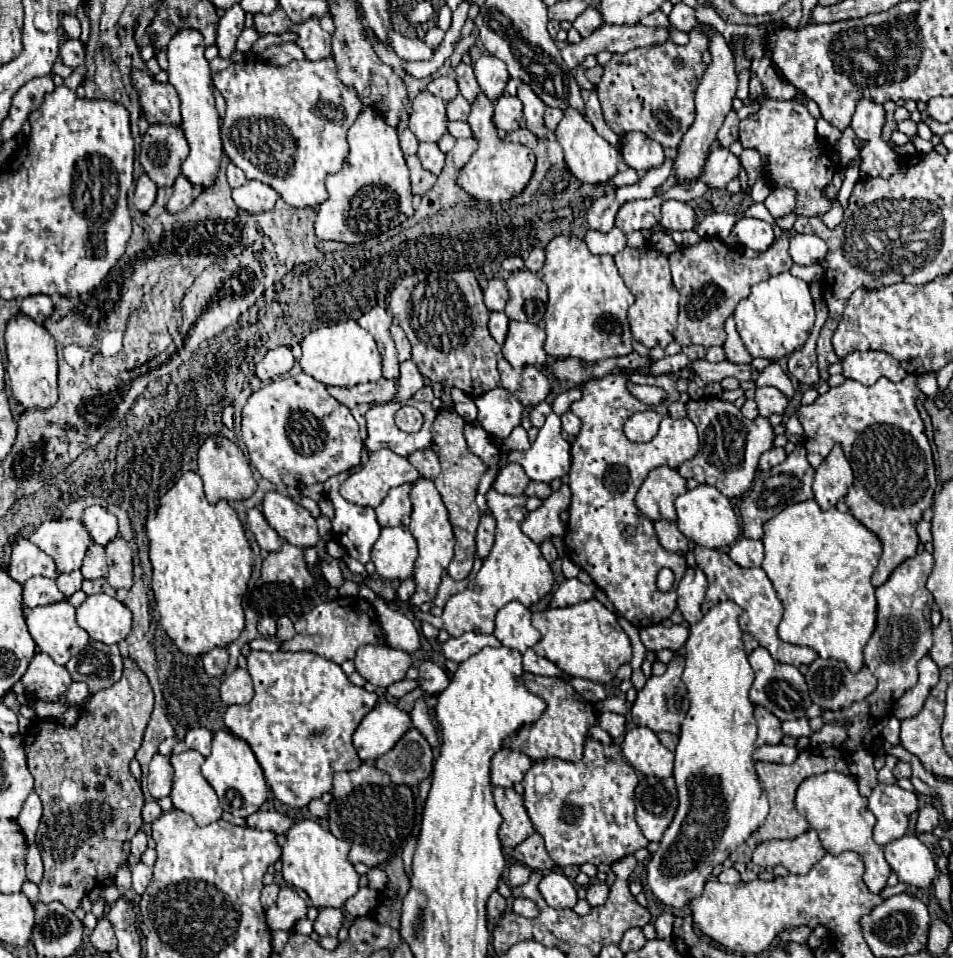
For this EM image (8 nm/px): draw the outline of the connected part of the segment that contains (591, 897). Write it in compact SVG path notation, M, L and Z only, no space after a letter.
M610 872L608 873L608 879L606 879L604 883L600 883L600 885L590 885L590 887L588 887L586 900L592 907L602 905L602 903L606 901L606 897L608 897L608 889L610 889L610 885L614 883L614 879L616 879L616 875Z

